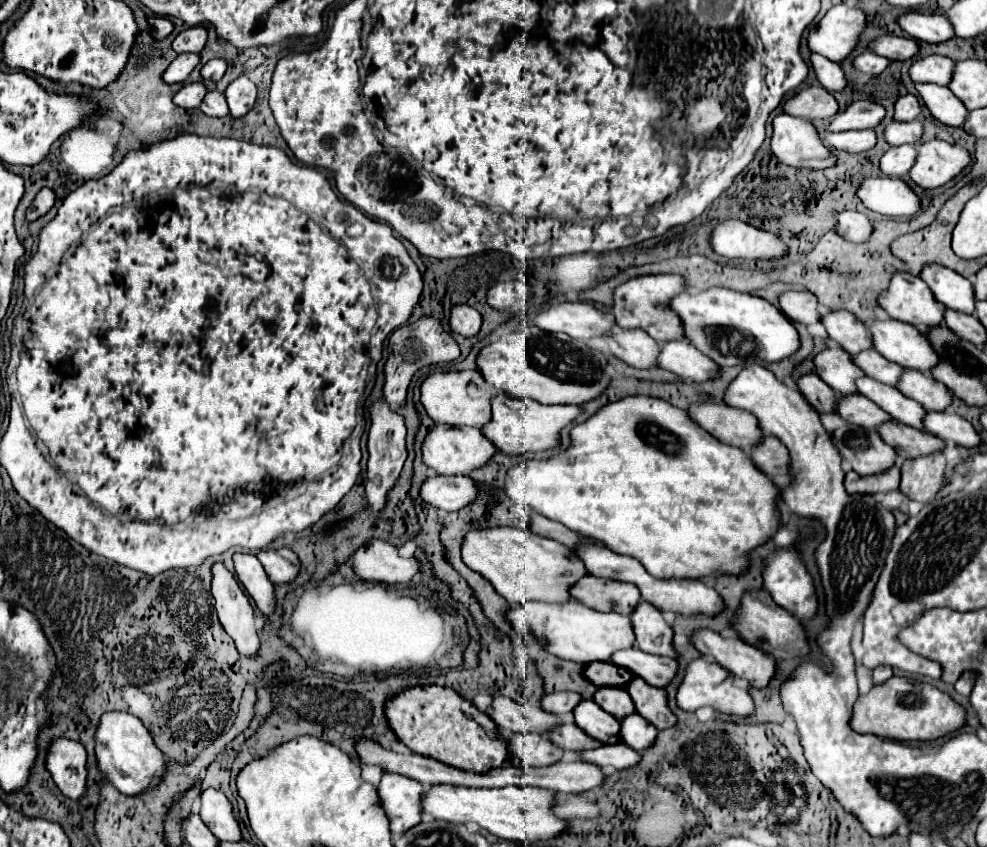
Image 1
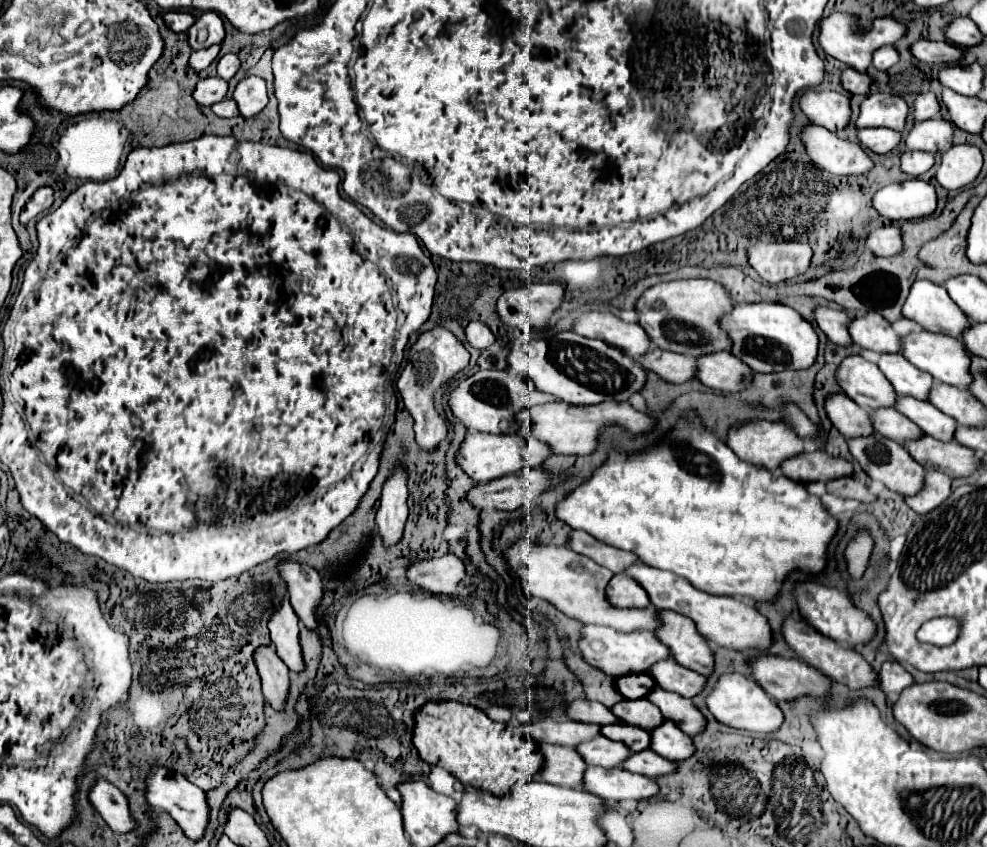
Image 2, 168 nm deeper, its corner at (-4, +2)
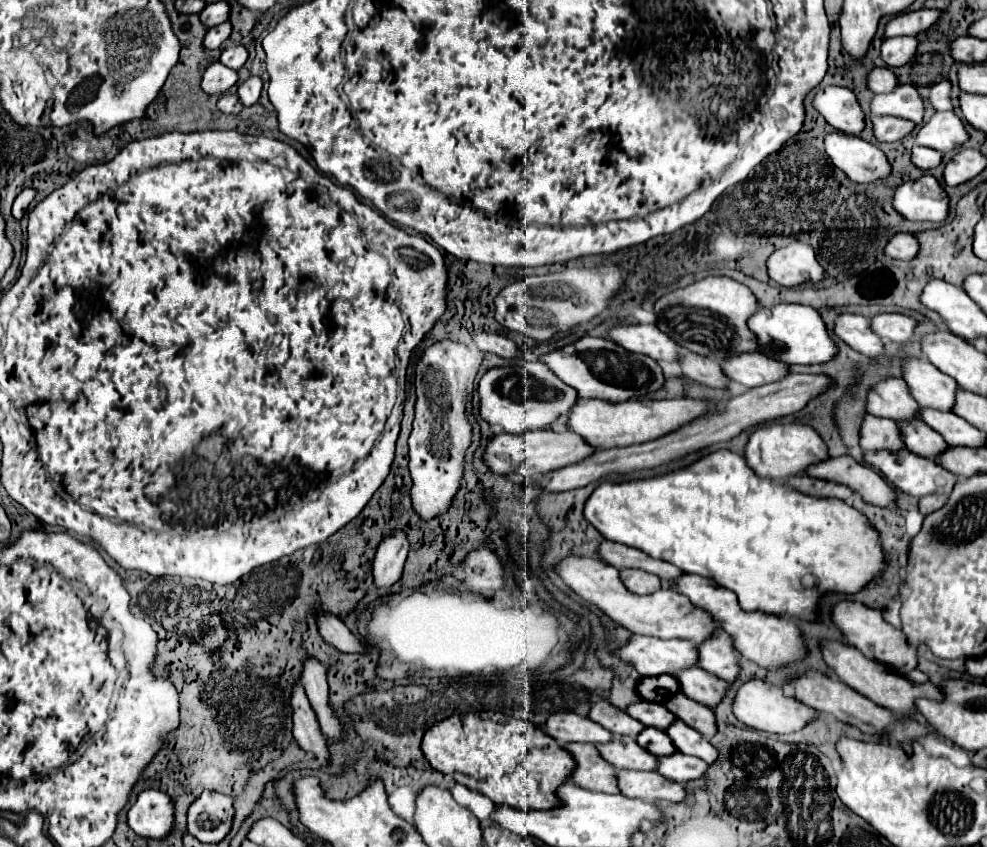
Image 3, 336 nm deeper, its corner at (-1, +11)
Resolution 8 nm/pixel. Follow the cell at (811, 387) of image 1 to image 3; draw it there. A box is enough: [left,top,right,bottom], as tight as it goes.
[861,414,905,452]

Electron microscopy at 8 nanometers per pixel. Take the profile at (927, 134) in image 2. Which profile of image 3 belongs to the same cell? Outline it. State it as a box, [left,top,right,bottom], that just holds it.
[915,112,969,154]

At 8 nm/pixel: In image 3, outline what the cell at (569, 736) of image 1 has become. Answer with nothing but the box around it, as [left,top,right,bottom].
[597,736,657,770]

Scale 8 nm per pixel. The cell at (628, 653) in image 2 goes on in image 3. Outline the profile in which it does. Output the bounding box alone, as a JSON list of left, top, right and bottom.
[617,636,699,676]

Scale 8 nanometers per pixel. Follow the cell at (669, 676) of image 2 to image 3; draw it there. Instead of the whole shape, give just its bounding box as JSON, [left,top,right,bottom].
[677,668,731,708]

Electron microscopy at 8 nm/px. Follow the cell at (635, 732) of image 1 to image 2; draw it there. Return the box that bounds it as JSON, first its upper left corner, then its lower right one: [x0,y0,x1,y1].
[648,721,694,761]

